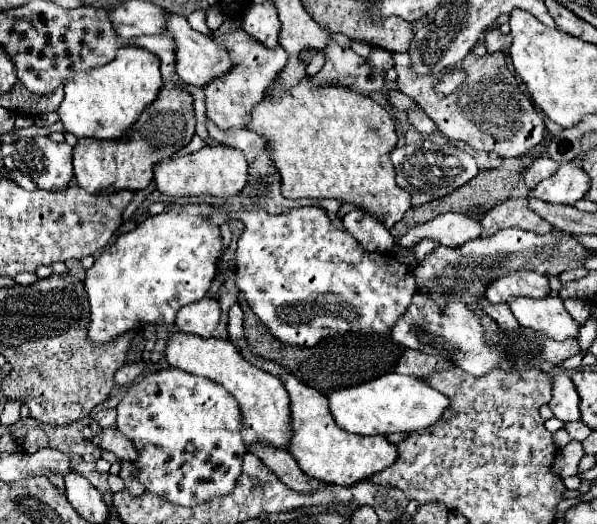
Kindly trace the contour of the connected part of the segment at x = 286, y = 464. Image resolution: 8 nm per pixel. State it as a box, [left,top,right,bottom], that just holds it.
[250,445,326,495]

